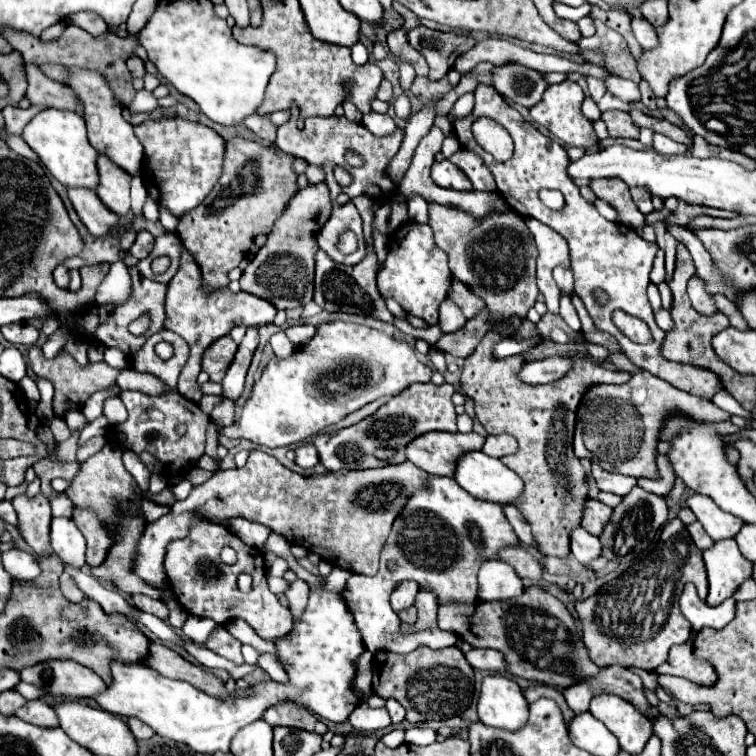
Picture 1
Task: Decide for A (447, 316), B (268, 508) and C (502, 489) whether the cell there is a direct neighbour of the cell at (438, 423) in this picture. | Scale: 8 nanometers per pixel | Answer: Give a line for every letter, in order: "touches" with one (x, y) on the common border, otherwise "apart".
A: apart
B: touches (366, 468)
C: apart

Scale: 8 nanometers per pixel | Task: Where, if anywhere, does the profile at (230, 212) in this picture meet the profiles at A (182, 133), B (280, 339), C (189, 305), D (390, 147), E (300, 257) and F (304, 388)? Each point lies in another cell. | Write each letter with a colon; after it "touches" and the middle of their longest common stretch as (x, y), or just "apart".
A: touches (213, 185)
B: apart
C: touches (200, 274)
D: touches (285, 153)
E: touches (282, 212)
F: apart

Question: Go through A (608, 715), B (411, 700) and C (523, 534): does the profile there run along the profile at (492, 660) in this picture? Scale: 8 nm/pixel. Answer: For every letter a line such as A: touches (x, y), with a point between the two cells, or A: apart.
A: apart
B: touches (468, 662)
C: apart

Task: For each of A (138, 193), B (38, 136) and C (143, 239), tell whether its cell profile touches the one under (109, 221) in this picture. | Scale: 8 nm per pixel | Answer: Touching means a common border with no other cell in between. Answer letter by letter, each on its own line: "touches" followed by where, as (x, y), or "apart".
A: apart
B: touches (81, 186)
C: apart

